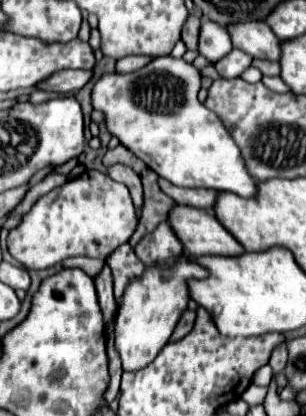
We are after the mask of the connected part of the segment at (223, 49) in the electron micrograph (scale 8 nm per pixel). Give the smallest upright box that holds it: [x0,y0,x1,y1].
[198,20,232,62]

